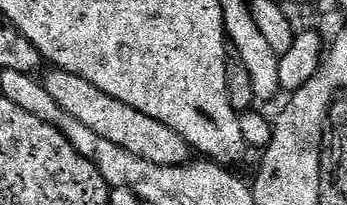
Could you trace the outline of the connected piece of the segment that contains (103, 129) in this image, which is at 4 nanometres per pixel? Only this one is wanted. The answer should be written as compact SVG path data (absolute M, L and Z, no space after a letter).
M59 69L50 71L49 75L42 79L46 93L50 93L50 97L54 97L54 101L58 101L62 109L66 109L75 119L94 129L100 137L106 137L108 141L114 141L114 145L162 167L182 167L193 158L192 148L178 133L174 133L174 129L170 129L170 125L162 125L162 121L146 117L146 113L102 93L102 89L90 85L90 81L74 73Z

